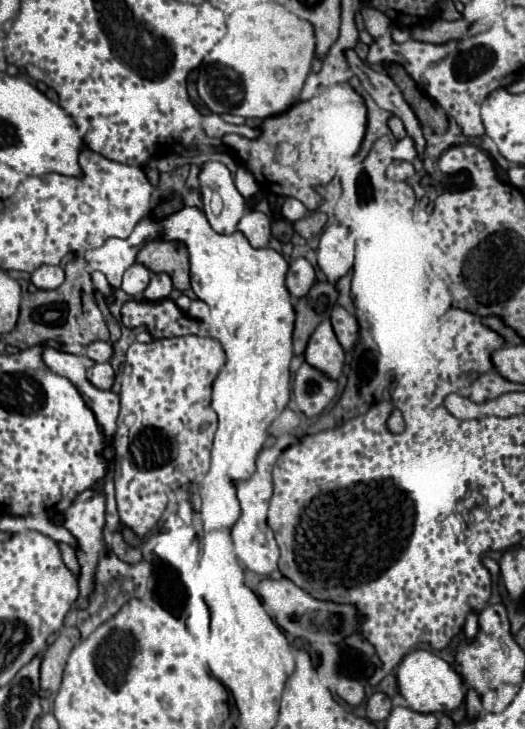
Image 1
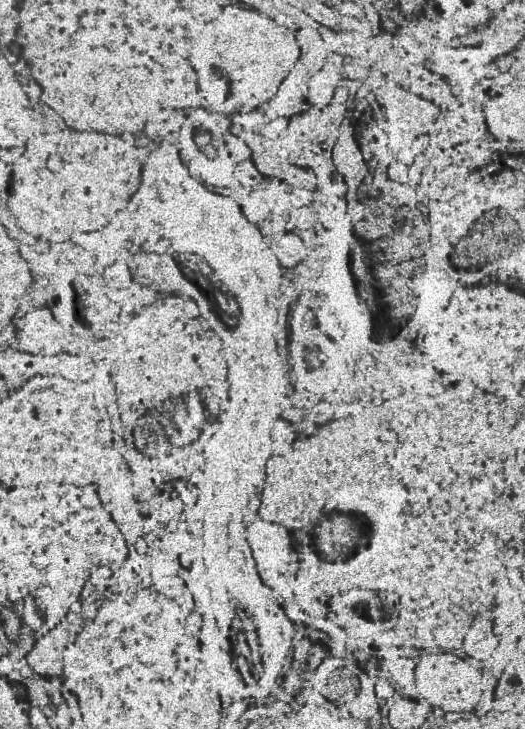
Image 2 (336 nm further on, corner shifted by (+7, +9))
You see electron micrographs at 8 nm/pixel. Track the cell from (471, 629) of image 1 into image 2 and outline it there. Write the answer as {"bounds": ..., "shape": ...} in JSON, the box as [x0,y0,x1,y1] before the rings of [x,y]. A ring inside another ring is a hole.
{"bounds":[461,611,497,661],"shape":[[[485,611],[473,621],[461,651],[467,657],[487,661],[493,655],[495,647],[497,647],[497,635],[493,633],[493,623],[491,623],[491,617],[489,617],[489,611]]]}

